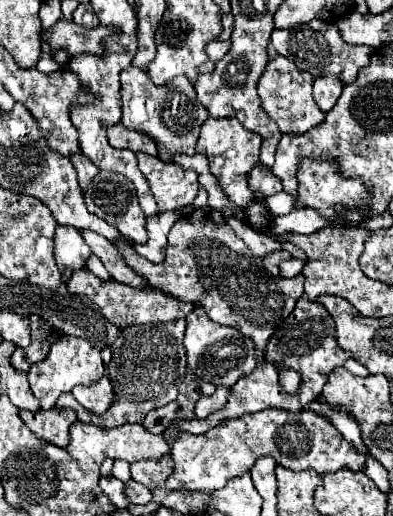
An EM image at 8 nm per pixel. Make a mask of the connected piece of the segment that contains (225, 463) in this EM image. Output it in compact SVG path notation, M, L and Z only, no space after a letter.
M264 409L260 413L222 421L220 425L202 435L180 433L178 439L172 443L174 473L166 479L166 487L190 491L214 491L224 487L228 479L250 471L254 461L264 455L274 457L278 465L286 469L294 471L314 469L320 475L338 469L350 471L366 469L366 457L358 453L356 447L348 443L334 425L330 425L324 417L316 415L314 411L302 409L298 413L290 413L282 409Z

